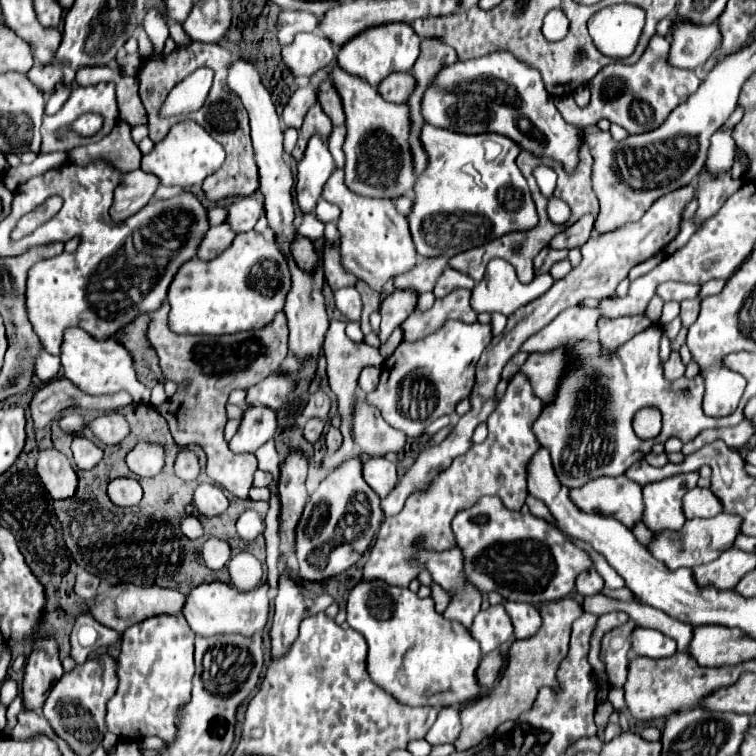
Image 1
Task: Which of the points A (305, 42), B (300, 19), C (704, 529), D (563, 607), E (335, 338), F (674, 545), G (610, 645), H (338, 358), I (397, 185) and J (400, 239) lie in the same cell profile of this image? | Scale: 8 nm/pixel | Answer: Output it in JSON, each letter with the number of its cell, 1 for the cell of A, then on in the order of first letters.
{"A":1,"B":2,"C":3,"D":4,"E":5,"F":3,"G":6,"H":5,"I":7,"J":8}

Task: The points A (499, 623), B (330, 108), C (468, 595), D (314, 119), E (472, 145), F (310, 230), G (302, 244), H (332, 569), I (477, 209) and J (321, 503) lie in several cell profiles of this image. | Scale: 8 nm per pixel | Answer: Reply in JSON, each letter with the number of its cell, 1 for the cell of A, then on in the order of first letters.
{"A":1,"B":2,"C":3,"D":4,"E":5,"F":6,"G":7,"H":8,"I":5,"J":8}

